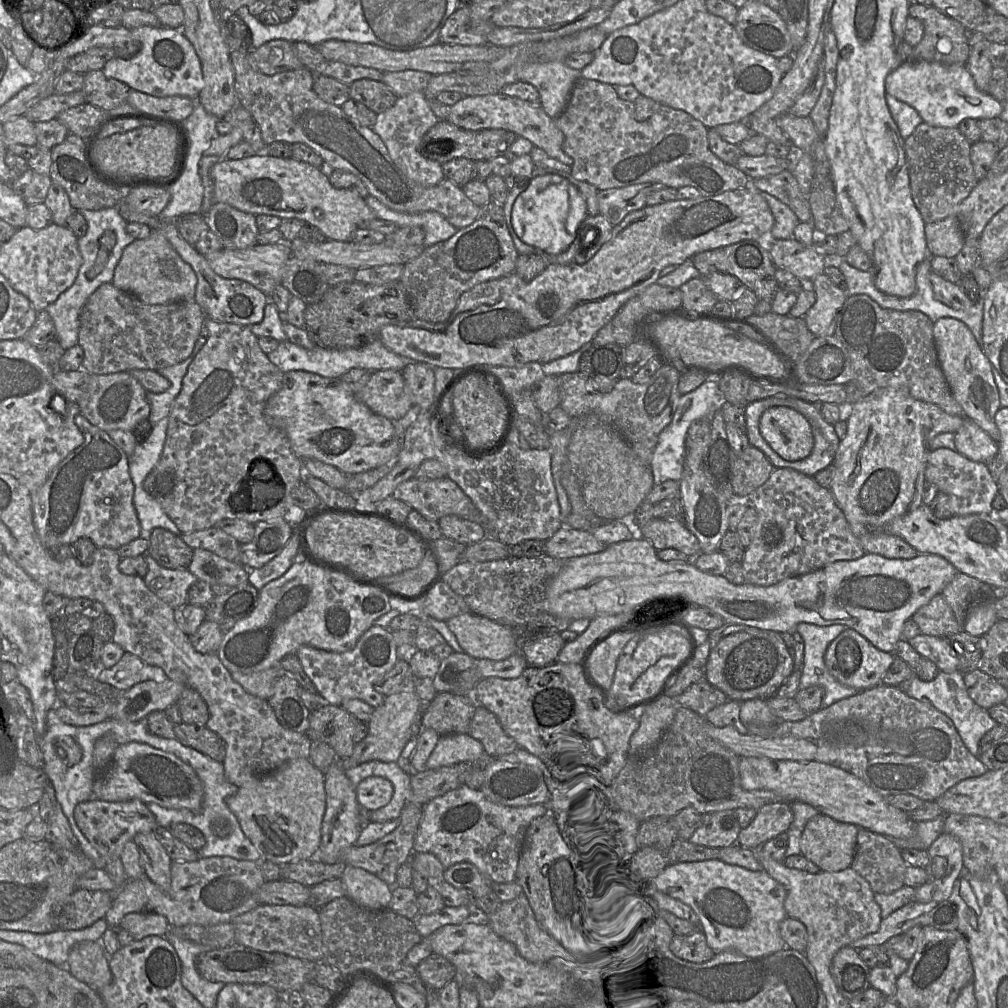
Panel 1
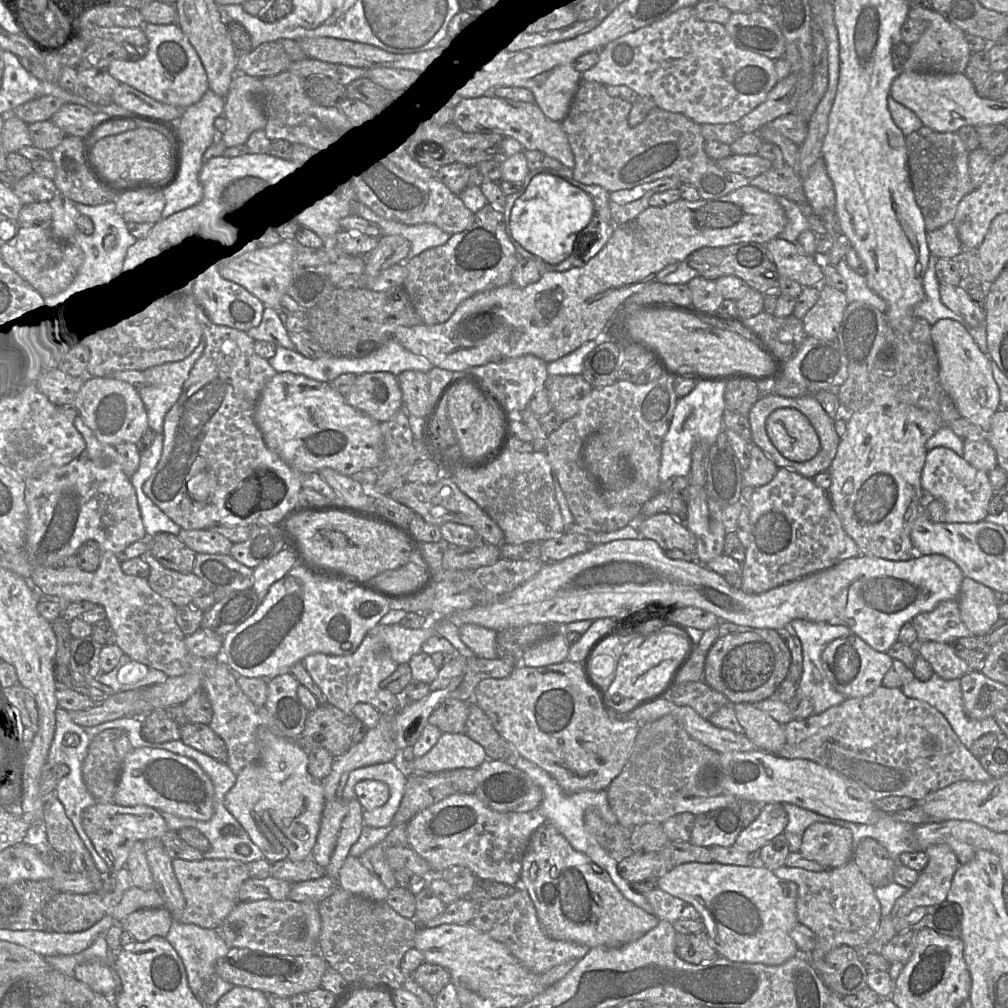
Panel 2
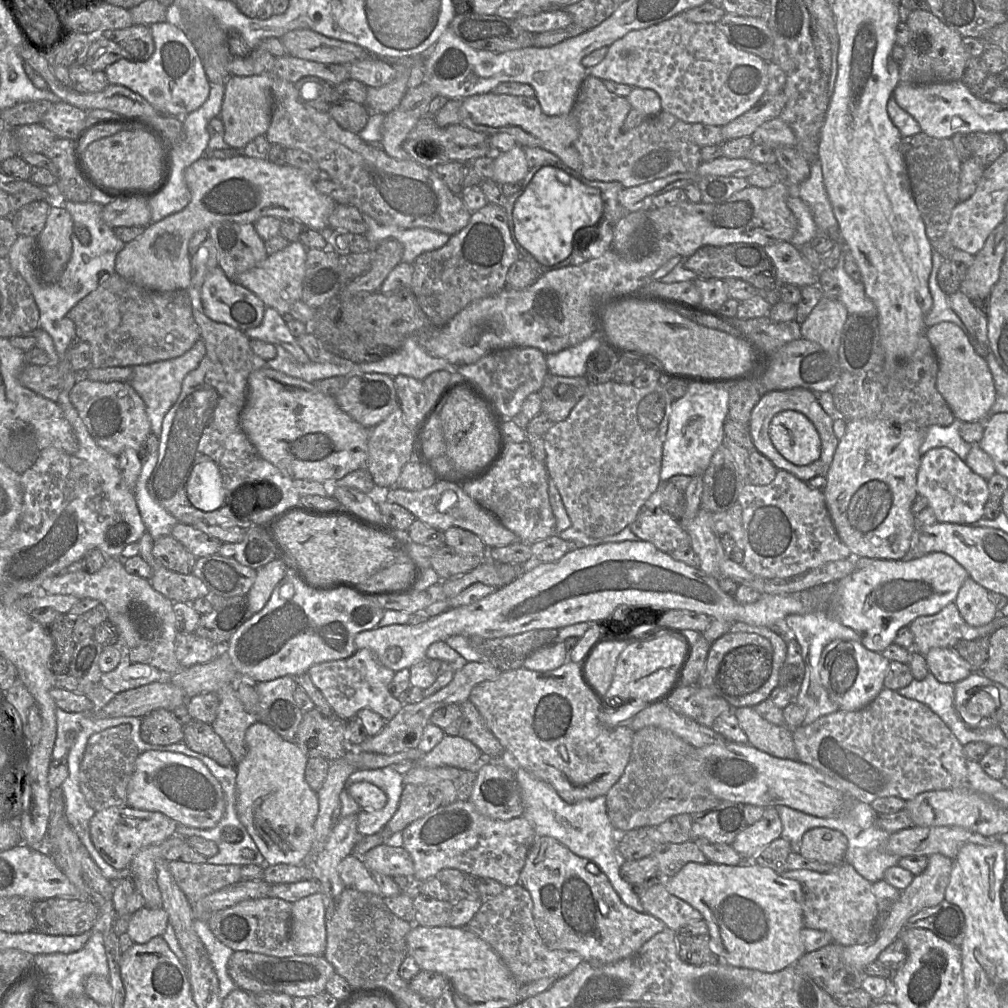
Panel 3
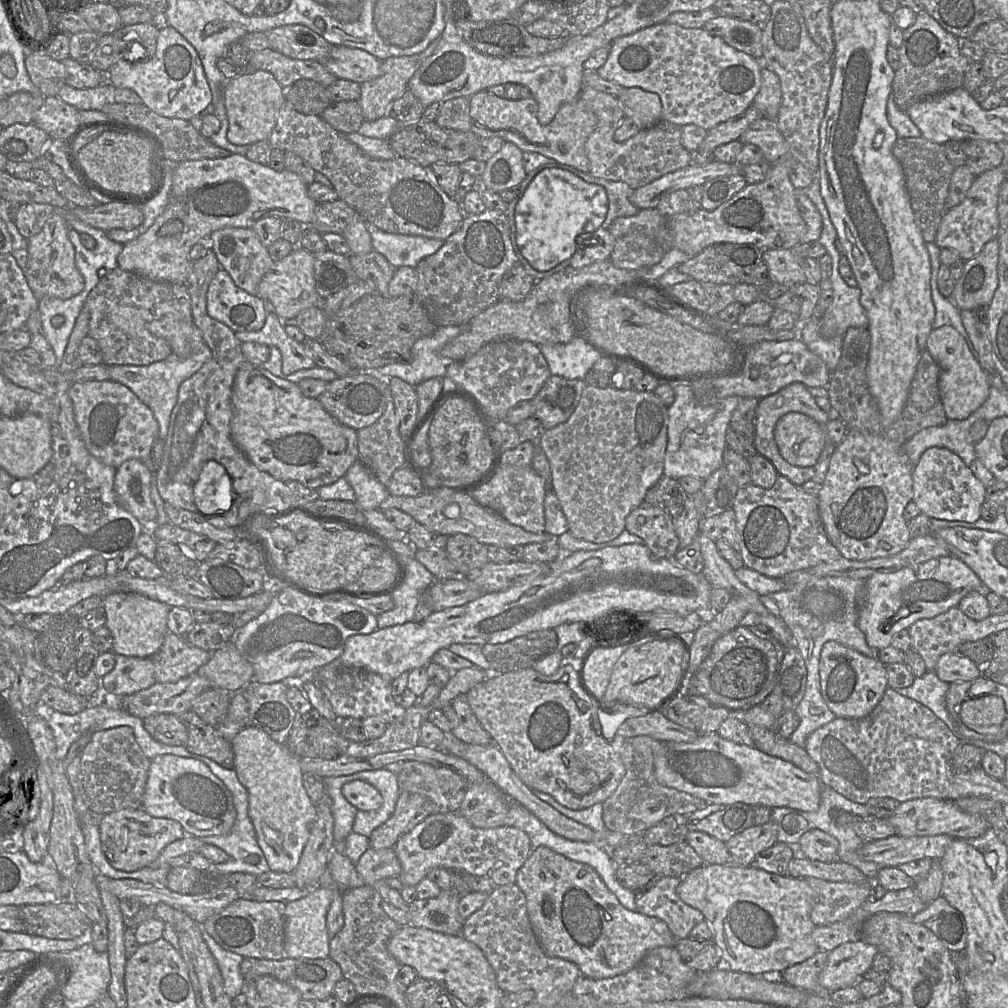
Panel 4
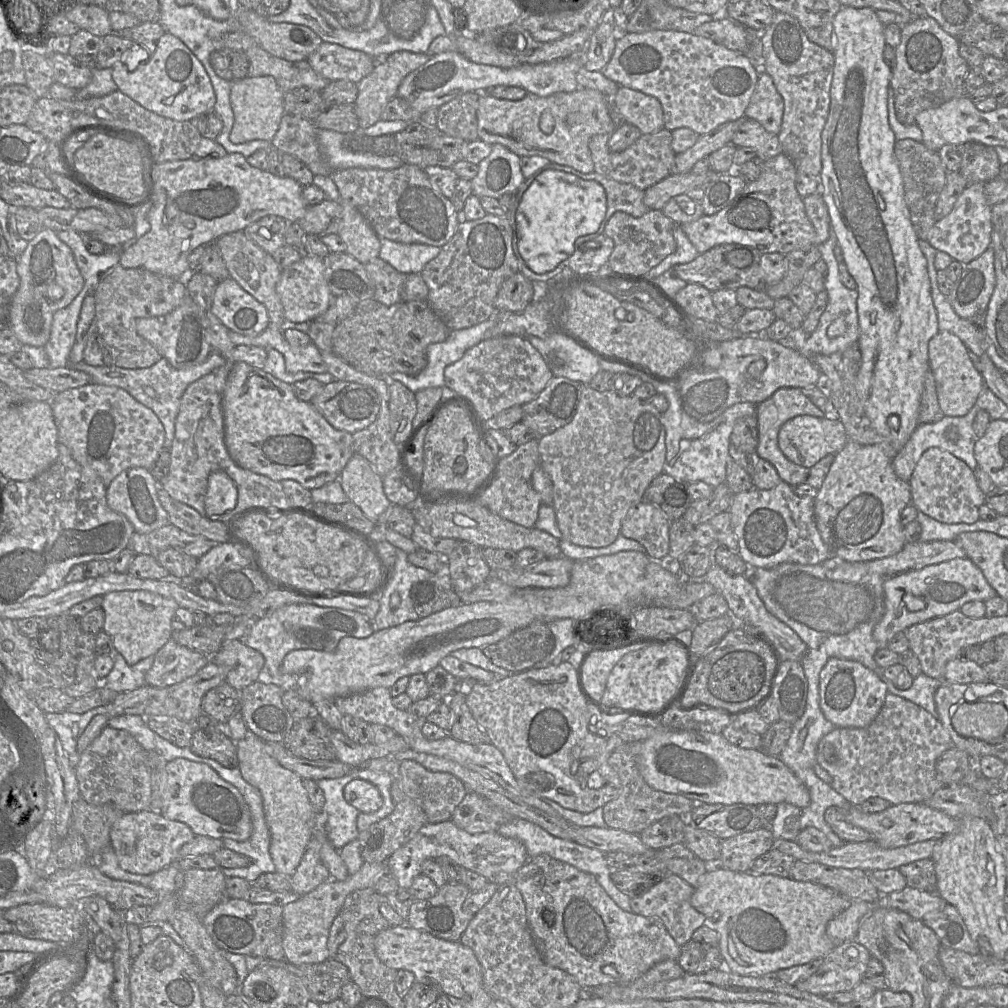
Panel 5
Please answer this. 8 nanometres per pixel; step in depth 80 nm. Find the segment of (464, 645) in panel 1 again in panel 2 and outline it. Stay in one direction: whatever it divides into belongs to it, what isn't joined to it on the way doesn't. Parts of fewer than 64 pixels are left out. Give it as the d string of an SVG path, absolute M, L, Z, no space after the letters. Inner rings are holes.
M475 624L459 626L461 641L474 653L477 658L496 659L497 632Z

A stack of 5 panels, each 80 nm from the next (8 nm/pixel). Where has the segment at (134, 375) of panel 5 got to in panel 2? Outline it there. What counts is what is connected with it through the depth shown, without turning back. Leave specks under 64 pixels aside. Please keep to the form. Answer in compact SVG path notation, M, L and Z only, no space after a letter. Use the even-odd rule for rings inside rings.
M202 336L197 347L185 359L153 366L143 371L144 384L138 392L144 402L149 427L163 433L166 414L181 395L183 384L205 349Z

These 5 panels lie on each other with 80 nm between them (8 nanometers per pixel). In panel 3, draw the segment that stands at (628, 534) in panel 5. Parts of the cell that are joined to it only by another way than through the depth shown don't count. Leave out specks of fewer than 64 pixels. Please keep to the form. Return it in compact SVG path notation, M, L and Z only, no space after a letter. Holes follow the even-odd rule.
M643 509L629 527L641 541L650 542L668 554L690 546L686 528L662 509Z

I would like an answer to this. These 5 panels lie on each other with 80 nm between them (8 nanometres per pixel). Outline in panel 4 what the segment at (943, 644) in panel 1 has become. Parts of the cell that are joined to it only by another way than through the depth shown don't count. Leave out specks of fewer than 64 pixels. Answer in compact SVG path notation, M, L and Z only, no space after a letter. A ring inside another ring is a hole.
M952 653L943 654L933 671L943 682L966 682L982 676L982 667L965 657L959 657Z

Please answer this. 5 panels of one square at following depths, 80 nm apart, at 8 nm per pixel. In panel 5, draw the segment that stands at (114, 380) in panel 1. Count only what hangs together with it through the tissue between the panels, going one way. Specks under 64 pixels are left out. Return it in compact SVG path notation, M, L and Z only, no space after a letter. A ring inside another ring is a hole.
M88 383L57 393L51 399L51 407L58 429L58 442L68 448L77 463L94 470L107 488L113 479L126 469L151 469L164 446L165 431L158 417L122 388Z

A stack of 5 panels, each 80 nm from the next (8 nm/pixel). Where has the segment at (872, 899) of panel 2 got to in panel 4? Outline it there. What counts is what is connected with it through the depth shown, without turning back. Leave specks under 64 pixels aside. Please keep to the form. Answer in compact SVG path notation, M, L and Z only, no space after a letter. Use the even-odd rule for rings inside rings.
M814 877L803 879L816 894L816 903L810 913L815 926L826 926L844 920L872 897L872 886Z

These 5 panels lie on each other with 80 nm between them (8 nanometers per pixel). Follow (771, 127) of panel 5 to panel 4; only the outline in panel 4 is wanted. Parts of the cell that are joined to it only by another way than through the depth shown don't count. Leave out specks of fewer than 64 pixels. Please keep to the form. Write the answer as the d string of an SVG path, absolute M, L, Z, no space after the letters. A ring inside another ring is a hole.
M762 66L761 86L752 105L759 109L763 116L776 119L782 102L782 89L778 75Z

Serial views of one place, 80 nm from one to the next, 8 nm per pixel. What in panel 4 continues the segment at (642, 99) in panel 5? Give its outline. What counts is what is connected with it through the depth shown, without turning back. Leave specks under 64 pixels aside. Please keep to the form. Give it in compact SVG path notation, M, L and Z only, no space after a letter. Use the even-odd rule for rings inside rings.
M639 87L625 88L617 97L625 117L631 118L641 129L650 128L662 119L662 103L658 94Z

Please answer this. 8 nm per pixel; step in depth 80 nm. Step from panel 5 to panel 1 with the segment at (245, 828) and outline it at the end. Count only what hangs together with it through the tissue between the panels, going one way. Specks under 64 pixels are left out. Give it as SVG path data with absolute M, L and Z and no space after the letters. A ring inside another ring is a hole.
M138 742L119 745L110 767L96 776L93 783L93 798L98 800L120 802L138 799L143 803L192 812L200 811L203 794L203 785L188 764L172 753Z

